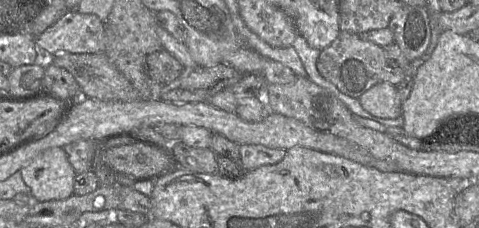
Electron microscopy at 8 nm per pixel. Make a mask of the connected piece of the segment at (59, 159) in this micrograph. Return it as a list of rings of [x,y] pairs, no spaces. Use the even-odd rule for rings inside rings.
[[[51,147],[21,168],[36,201],[66,199],[73,194],[76,172],[63,147]]]

